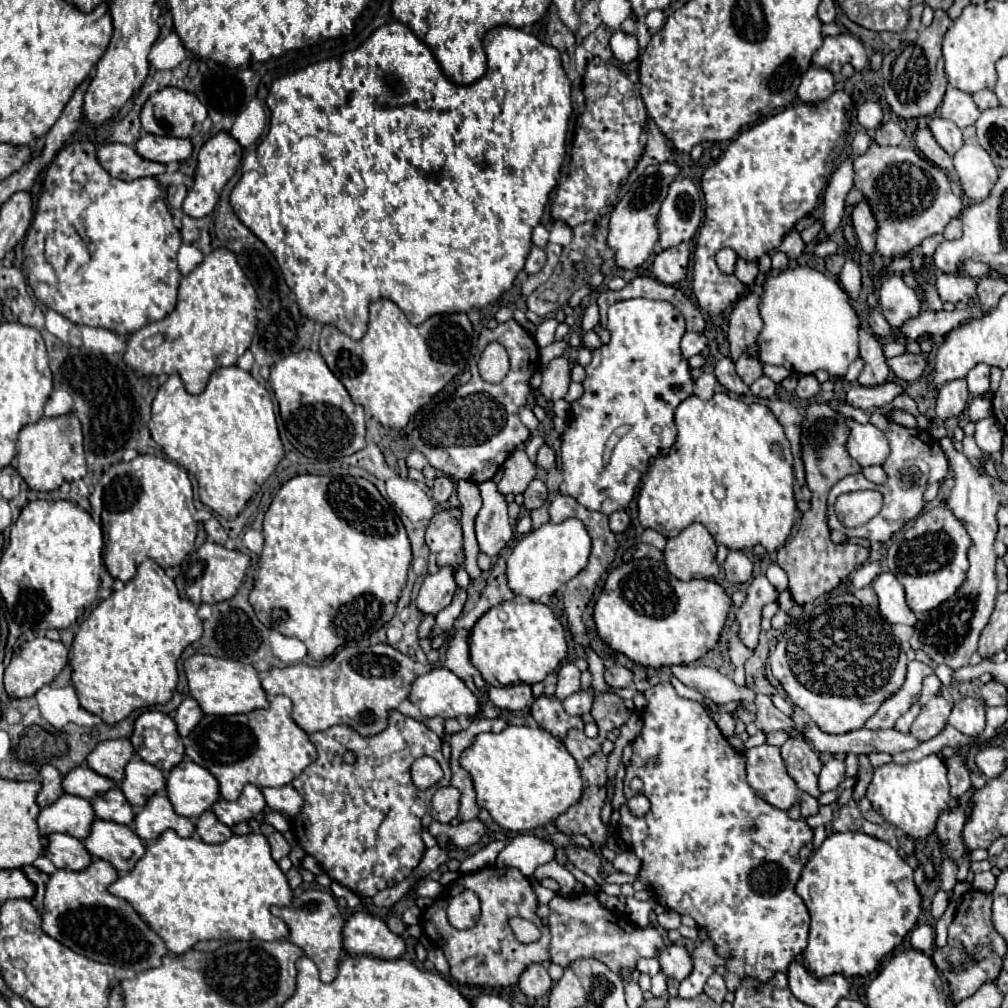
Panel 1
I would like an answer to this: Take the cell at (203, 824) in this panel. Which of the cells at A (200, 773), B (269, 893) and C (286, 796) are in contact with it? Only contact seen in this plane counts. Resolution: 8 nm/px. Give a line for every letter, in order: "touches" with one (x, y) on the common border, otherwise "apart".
A: touches (201, 813)
B: touches (212, 843)
C: apart

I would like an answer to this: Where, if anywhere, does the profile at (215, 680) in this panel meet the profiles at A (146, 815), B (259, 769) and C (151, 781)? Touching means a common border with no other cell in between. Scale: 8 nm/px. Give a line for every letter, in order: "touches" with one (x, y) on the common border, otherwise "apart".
A: apart
B: touches (238, 713)
C: apart

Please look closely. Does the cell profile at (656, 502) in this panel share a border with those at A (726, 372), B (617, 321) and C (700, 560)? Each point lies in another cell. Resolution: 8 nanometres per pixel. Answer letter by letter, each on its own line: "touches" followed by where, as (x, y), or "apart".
A: touches (733, 395)
B: touches (674, 417)
C: touches (701, 524)

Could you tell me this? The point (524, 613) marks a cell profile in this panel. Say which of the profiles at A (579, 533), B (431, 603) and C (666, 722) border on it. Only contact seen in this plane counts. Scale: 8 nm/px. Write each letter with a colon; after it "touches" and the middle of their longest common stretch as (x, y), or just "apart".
A: touches (532, 600)
B: apart
C: apart

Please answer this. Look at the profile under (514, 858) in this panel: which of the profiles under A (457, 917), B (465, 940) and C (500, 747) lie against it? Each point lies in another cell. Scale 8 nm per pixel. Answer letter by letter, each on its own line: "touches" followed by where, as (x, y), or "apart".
A: apart
B: touches (513, 868)
C: touches (521, 832)

